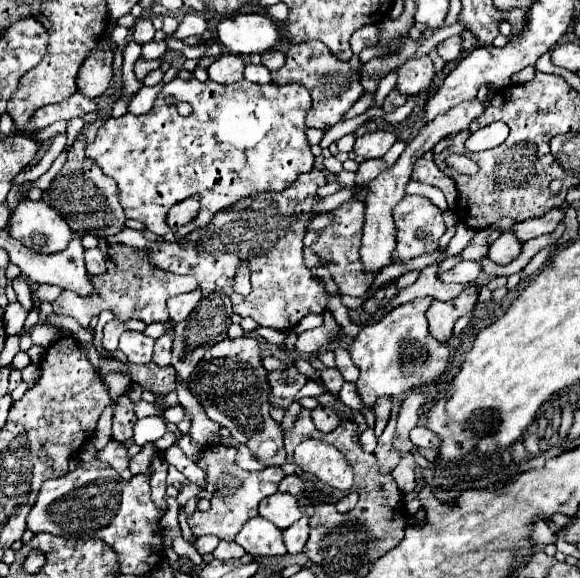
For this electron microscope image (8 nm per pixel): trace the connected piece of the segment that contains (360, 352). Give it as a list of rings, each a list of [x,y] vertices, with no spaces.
[[[429,297],[415,299],[413,303],[405,303],[393,309],[389,315],[385,315],[385,319],[381,319],[379,323],[363,327],[353,339],[349,353],[359,369],[359,379],[355,385],[363,407],[373,409],[375,401],[381,395],[387,397],[401,395],[405,391],[437,381],[439,375],[445,373],[449,349],[445,343],[433,339],[427,329],[425,311],[429,309],[431,303],[433,299]]]

